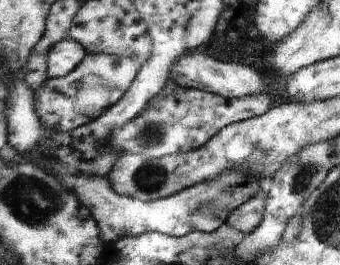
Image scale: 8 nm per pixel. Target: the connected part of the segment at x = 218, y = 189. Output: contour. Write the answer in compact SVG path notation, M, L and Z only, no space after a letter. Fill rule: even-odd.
M238 168L227 169L212 179L151 202L120 195L106 177L85 174L78 170L56 173L56 177L91 210L106 245L115 244L128 236L143 235L144 232L160 232L179 238L190 231L216 231L226 223L228 216L239 205L254 197L260 190L256 177L245 176L243 169Z

